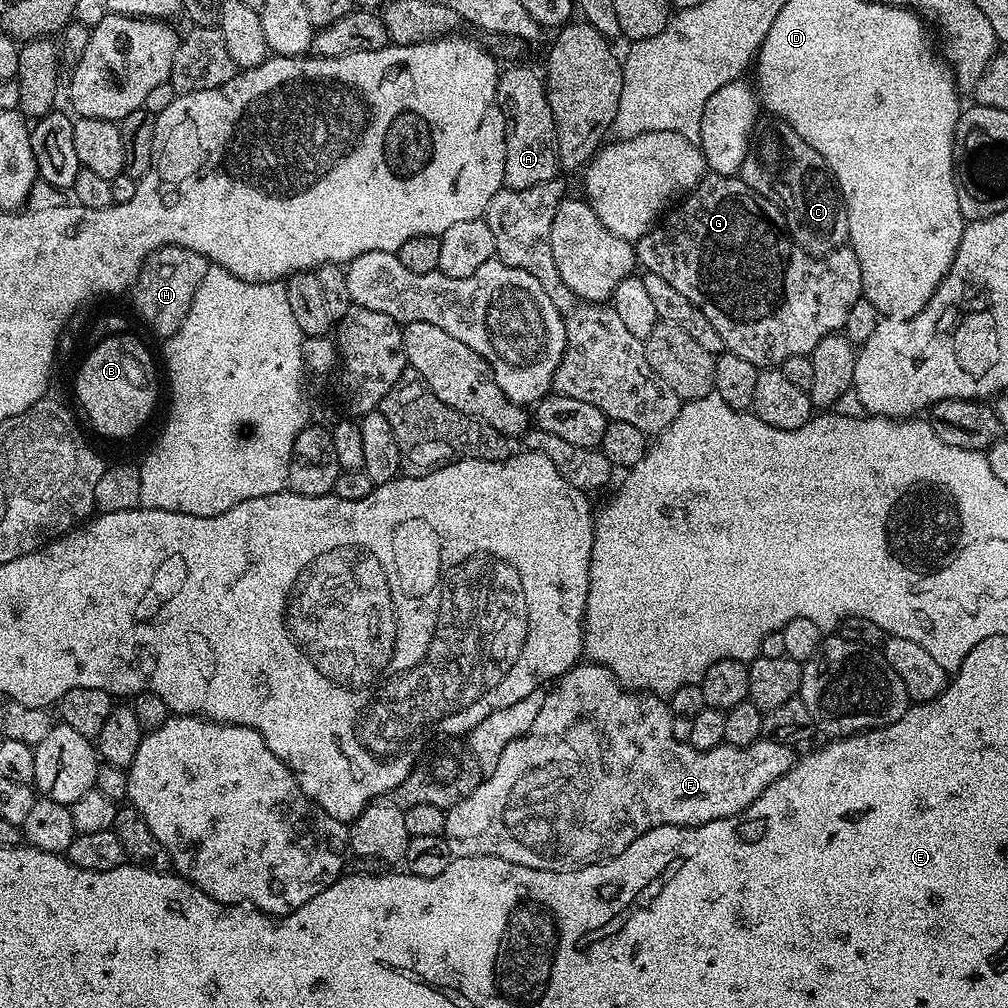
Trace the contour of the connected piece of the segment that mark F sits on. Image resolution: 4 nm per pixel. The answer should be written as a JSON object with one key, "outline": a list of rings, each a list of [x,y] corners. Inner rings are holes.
{"outline":[[[591,662],[577,663],[563,676],[555,681],[556,689],[549,691],[542,702],[542,708],[530,730],[522,737],[510,741],[502,752],[498,768],[493,773],[485,775],[465,800],[460,800],[453,808],[447,809],[448,817],[444,827],[444,840],[450,846],[453,857],[458,856],[493,856],[506,862],[514,862],[528,868],[541,868],[558,872],[583,866],[597,858],[611,858],[630,846],[638,838],[642,838],[650,830],[662,826],[678,826],[679,828],[694,828],[698,824],[714,822],[727,816],[737,816],[745,812],[752,803],[765,792],[773,782],[782,778],[794,766],[793,749],[776,740],[761,738],[755,744],[745,748],[735,748],[732,744],[719,744],[714,750],[695,752],[692,745],[674,738],[671,719],[666,718],[666,704],[659,696],[647,692],[629,690],[616,683],[611,672],[598,664]]]}

